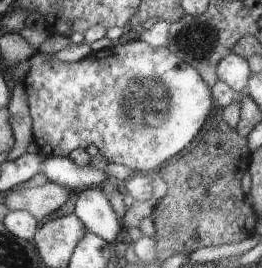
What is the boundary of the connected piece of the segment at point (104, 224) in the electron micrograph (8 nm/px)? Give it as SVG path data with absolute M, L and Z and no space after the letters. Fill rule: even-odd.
M101 185L84 188L75 198L74 213L86 226L86 230L101 238L114 241L125 221L118 216Z

